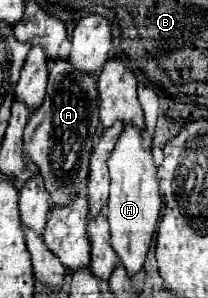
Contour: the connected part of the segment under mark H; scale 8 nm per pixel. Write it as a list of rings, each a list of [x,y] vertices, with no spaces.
[[[132,125],[124,127],[118,143],[108,159],[110,167],[110,197],[108,197],[108,223],[110,223],[110,243],[122,261],[128,275],[136,275],[146,261],[152,237],[156,233],[162,197],[156,179],[156,165],[152,161],[152,151],[144,147],[144,137]]]

